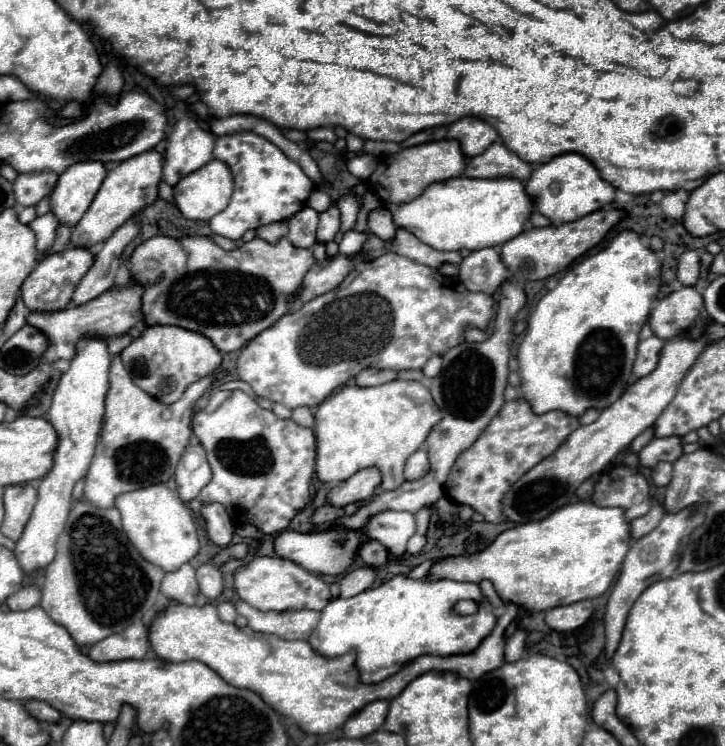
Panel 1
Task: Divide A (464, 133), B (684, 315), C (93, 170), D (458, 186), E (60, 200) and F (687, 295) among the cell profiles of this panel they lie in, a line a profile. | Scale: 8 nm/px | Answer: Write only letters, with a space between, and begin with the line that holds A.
A
B F
C E
D

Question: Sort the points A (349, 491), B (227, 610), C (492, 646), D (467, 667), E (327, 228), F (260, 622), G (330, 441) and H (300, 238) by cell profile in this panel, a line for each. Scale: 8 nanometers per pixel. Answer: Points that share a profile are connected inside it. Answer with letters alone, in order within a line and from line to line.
A
B
C D
E
F
G
H

